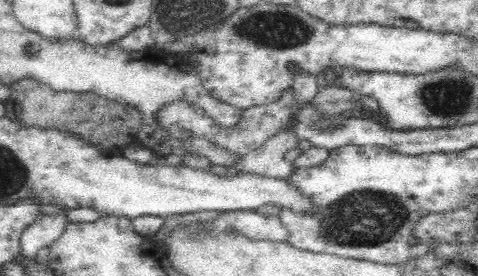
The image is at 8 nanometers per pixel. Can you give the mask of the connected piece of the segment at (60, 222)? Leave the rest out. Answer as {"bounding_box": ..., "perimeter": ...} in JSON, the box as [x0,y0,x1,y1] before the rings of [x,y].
{"bounding_box":[21,208,68,255],"perimeter":[[[59,208],[50,215],[38,215],[21,234],[21,253],[36,255],[39,249],[49,246],[60,238],[68,225],[66,208]]]}

